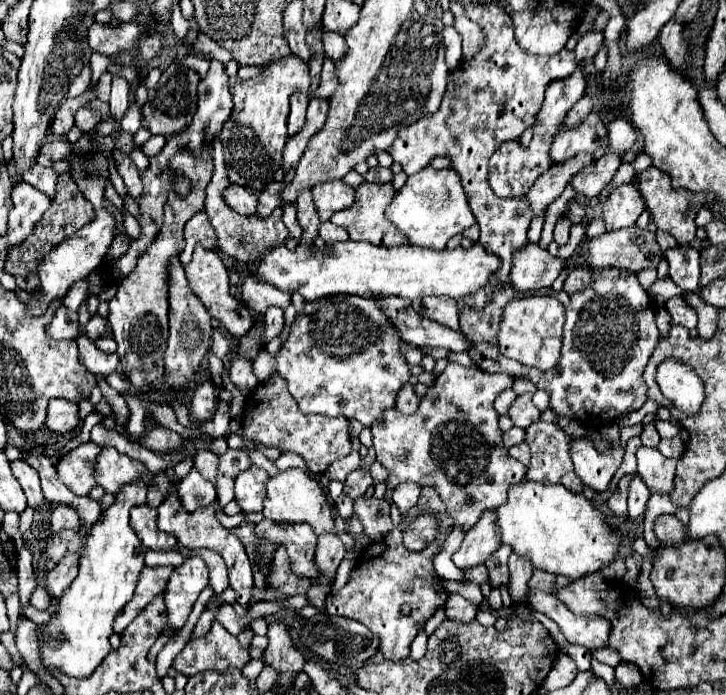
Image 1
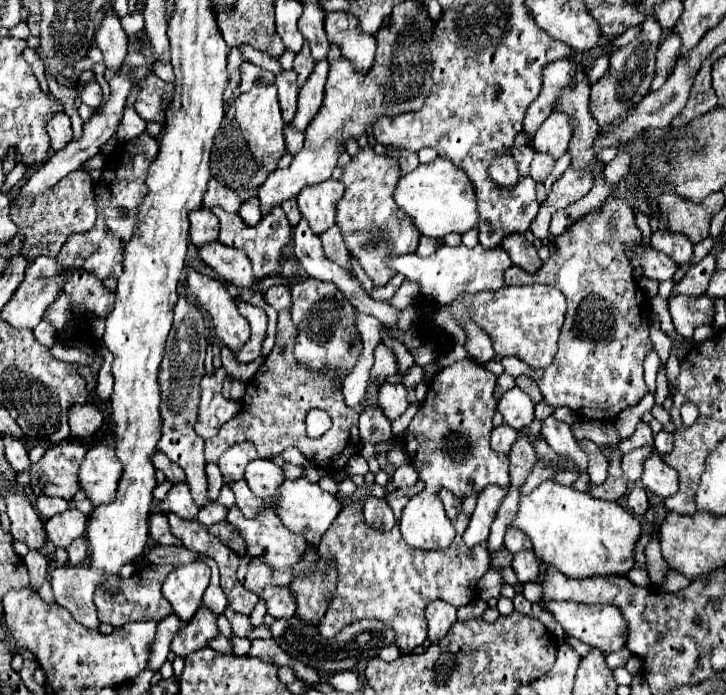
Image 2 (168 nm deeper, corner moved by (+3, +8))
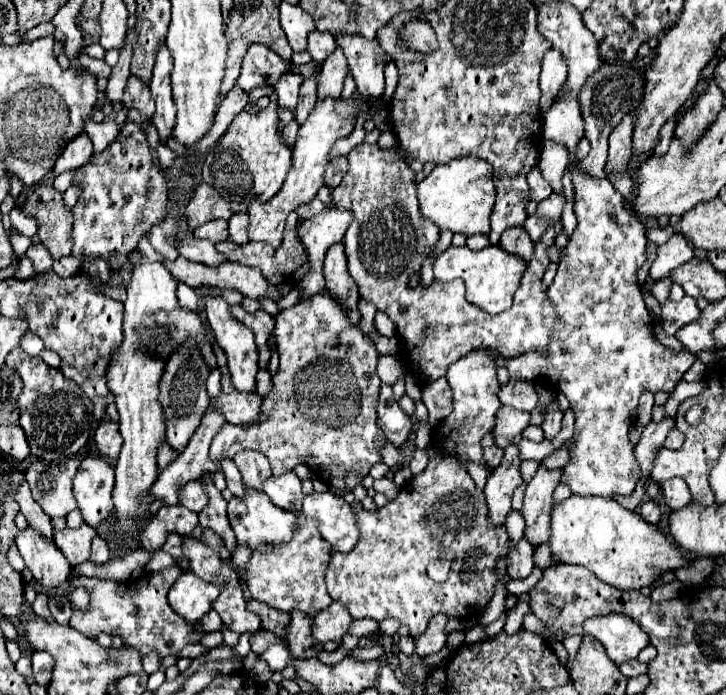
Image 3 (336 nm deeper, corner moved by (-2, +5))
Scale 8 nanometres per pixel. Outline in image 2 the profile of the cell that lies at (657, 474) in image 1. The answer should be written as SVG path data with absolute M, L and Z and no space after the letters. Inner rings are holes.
M653 451L645 461L643 461L643 477L641 483L647 491L659 497L671 497L679 489L677 473L673 467L669 467L657 451Z

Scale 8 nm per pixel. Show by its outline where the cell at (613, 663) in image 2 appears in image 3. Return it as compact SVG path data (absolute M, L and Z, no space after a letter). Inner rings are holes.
M632 660L632 662L626 662L620 666L620 672L626 676L626 678L634 678L634 676L640 676L640 674L646 674L646 664L640 664L638 660Z

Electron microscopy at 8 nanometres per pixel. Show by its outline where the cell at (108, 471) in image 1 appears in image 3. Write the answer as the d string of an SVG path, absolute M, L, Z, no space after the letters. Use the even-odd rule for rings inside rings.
M98 456L84 458L78 466L72 488L84 524L96 528L102 520L106 520L114 512L112 502L114 470L104 458Z

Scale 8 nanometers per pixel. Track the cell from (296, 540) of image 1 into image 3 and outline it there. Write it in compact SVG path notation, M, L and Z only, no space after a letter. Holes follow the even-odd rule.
M246 488L244 498L234 496L228 502L228 518L238 536L238 546L248 544L252 550L258 550L266 544L284 544L286 540L290 540L296 524L296 516L292 512L282 512L282 508L274 506L264 492L250 490L250 488Z

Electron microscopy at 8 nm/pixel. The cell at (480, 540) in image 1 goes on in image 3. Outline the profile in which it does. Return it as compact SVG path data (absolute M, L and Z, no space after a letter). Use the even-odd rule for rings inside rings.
M522 436L514 438L514 444L510 444L504 450L504 458L500 462L498 468L494 468L488 476L484 494L486 494L486 502L488 502L488 510L490 510L490 522L500 526L504 524L510 508L510 500L514 490L522 484L520 478L520 458L518 458L518 440Z

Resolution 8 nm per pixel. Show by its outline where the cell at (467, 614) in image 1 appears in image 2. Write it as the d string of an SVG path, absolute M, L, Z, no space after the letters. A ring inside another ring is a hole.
M443 599L431 601L431 605L425 609L425 613L427 613L431 641L437 641L439 637L443 637L449 631L449 627L457 621L457 609Z

